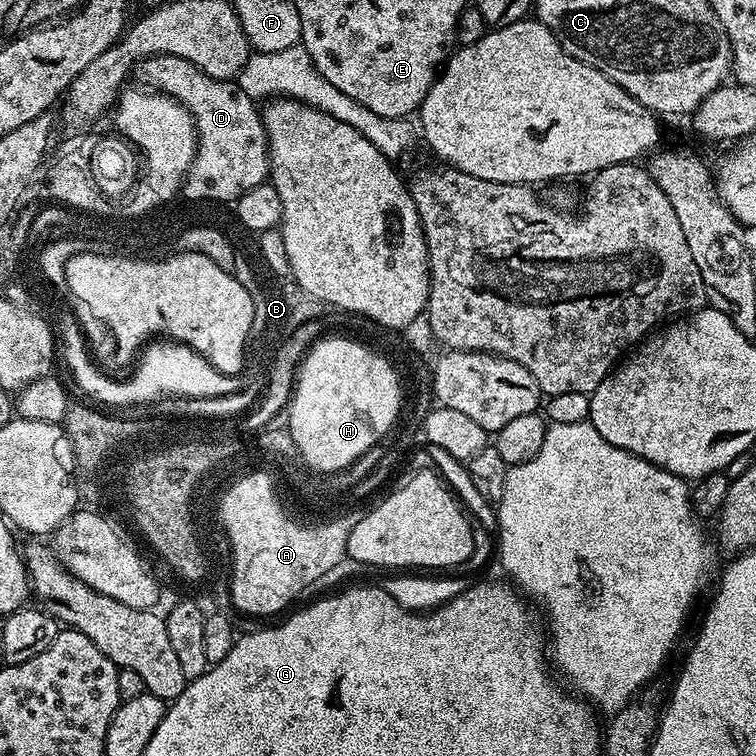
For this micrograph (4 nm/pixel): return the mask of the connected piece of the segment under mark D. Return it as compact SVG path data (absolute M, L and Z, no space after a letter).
M174 56L146 57L138 64L141 85L166 96L172 96L185 108L196 124L196 156L192 165L188 167L188 174L184 177L182 196L196 202L234 202L246 190L254 190L254 186L265 183L269 179L268 171L268 139L264 129L264 118L257 101L252 100L235 83L219 80L204 73L196 65L192 65L186 58Z

